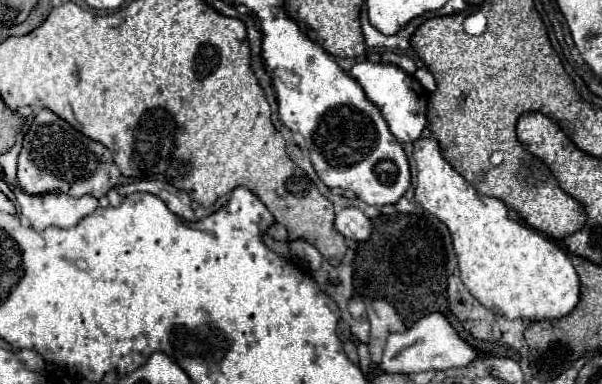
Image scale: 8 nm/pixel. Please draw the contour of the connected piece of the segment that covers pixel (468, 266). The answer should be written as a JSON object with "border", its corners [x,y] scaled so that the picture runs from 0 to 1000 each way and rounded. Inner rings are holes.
{"border":[[[693,362],[686,388],[686,414],[693,430],[689,523],[746,591],[752,617],[752,643],[762,674],[766,732],[802,799],[809,799],[829,826],[869,831],[882,841],[902,836],[902,831],[932,831],[955,805],[955,794],[962,789],[962,721],[937,648],[925,643],[912,617],[895,612],[889,596],[846,570],[842,539],[836,523],[822,513],[796,508],[789,487],[779,482],[736,414],[729,372],[723,362]]]}

